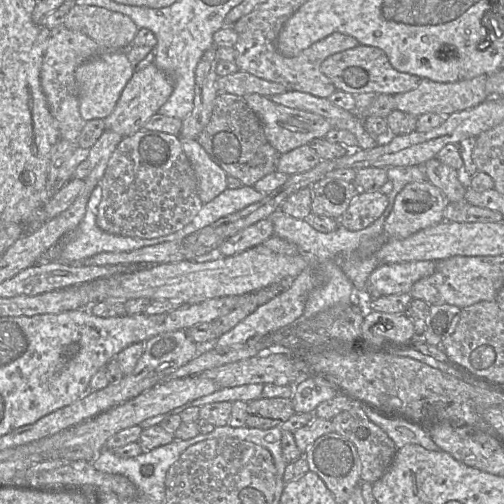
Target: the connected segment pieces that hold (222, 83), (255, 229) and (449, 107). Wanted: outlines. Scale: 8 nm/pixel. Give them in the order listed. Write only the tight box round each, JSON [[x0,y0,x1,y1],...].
[[216,70,288,97],[218,218,274,257],[394,75,489,117]]

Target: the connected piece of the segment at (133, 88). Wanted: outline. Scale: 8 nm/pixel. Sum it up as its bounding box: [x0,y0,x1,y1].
[104,63,173,138]

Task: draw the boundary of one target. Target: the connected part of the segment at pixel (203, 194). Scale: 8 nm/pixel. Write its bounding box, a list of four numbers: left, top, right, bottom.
[180,136,228,204]

